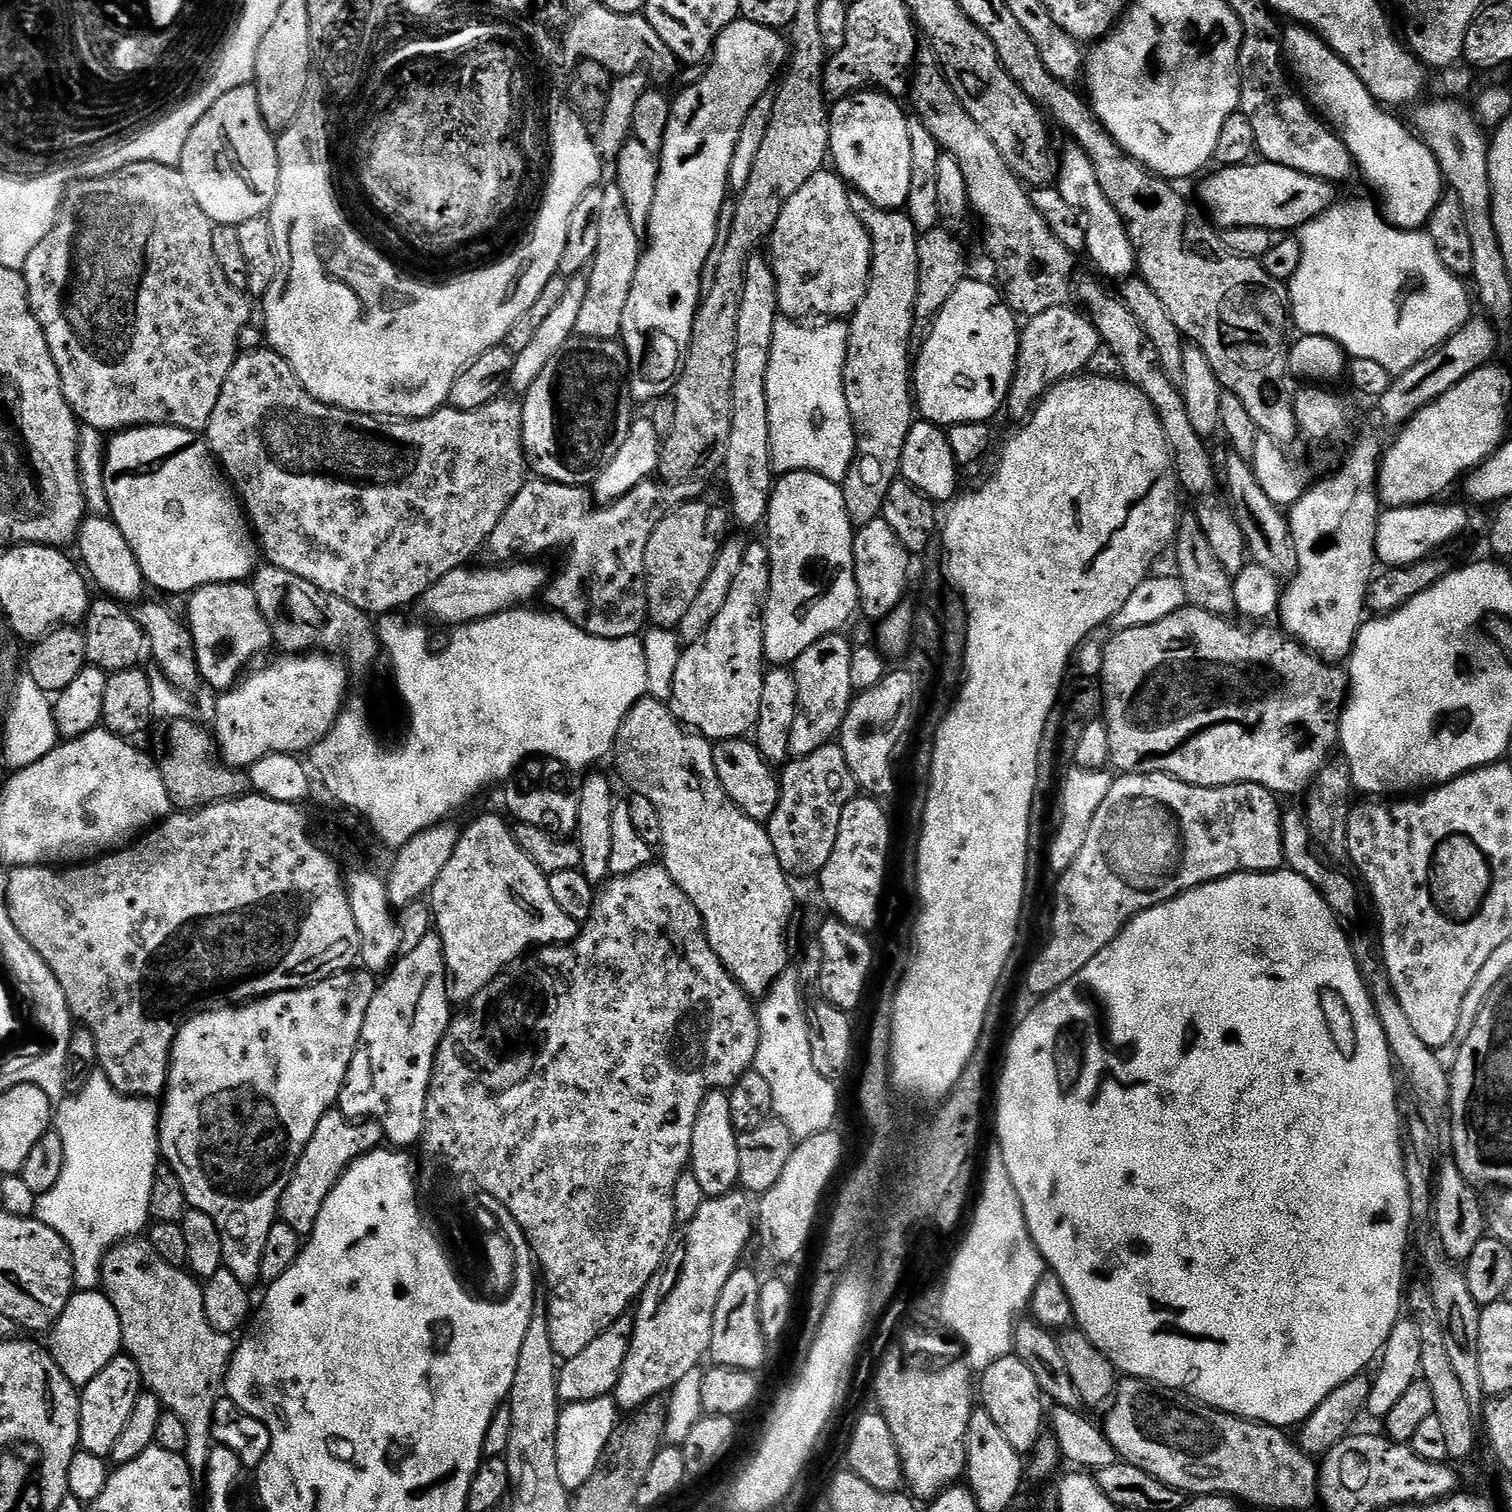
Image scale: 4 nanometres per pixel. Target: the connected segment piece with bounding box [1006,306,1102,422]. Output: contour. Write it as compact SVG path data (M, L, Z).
M1065 306L1042 310L1042 314L1031 317L1025 323L1028 325L1023 325L1020 334L1020 349L1016 355L1016 373L1013 374L1012 384L1008 387L1006 401L1006 412L1009 412L1014 419L1020 420L1019 422L1027 421L1028 417L1032 415L1032 409L1043 400L1049 388L1061 384L1064 380L1071 380L1072 377L1081 375L1087 369L1084 367L1095 358L1096 351L1101 351L1102 345L1098 330L1083 311L1073 308Z

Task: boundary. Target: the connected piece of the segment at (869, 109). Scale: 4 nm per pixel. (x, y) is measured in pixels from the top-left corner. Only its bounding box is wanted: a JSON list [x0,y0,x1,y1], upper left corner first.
[828,90,912,210]

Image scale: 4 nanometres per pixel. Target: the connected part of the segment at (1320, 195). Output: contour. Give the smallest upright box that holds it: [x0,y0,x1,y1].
[1200,162,1338,230]

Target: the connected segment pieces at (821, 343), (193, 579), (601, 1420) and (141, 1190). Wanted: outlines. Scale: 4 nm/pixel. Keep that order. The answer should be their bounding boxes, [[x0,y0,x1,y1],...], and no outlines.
[[766,318,856,485],[104,426,258,594],[556,1395,618,1490],[34,1074,158,1290]]

